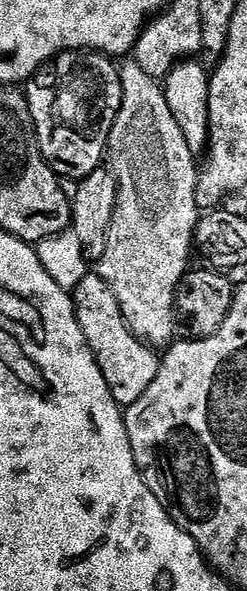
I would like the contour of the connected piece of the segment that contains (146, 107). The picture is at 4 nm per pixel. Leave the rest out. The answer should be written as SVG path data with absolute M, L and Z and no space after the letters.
M134 61L124 62L127 64L122 64L119 67L119 76L121 77L121 93L123 94L123 100L121 101L121 109L117 113L117 121L113 121L113 129L109 133L109 137L107 140L111 143L112 155L114 156L115 165L119 167L119 215L115 215L115 229L110 230L111 232L111 247L107 247L107 259L102 258L103 261L103 271L104 274L102 278L108 285L111 286L111 292L113 293L113 297L117 297L117 305L121 309L121 313L123 314L123 320L127 323L127 328L136 335L138 339L142 339L144 343L150 345L155 349L163 349L168 346L176 338L177 328L175 326L175 297L179 290L180 283L183 282L184 275L187 274L189 270L189 264L187 262L191 259L191 251L193 255L193 248L195 247L195 230L197 229L197 225L199 224L201 218L201 212L199 206L197 205L197 185L199 184L199 172L200 168L197 166L197 157L194 153L189 149L189 144L185 141L185 133L181 133L181 125L177 125L176 119L173 117L173 112L169 110L169 101L165 101L165 97L163 96L163 89L160 83L160 80L154 79L153 77L149 77L149 73L143 72L141 70L141 65L137 65Z

